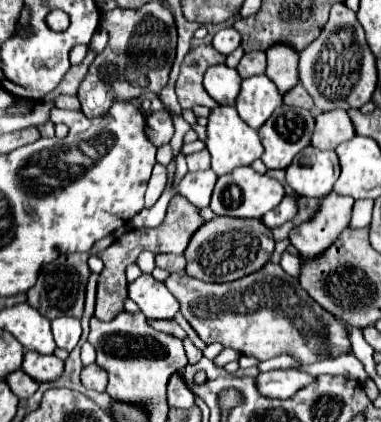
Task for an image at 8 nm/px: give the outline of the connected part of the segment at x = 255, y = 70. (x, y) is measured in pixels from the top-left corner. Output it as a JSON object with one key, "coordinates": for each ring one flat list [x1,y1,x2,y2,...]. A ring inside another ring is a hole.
{"coordinates":[[252,51,252,53,246,53,236,71,240,73,242,79,248,79,248,77,254,77,254,75,262,75,266,69,266,53,264,51]]}

